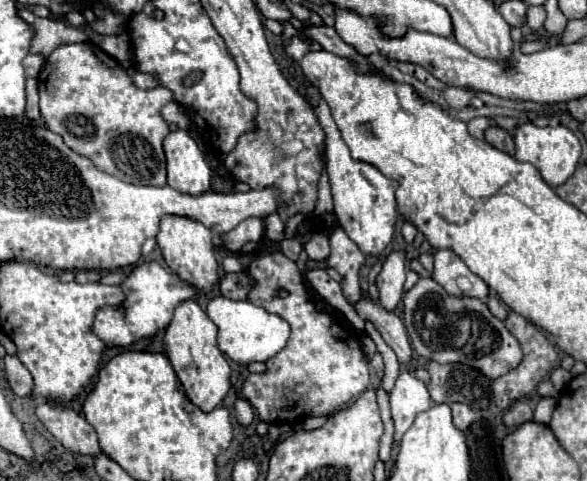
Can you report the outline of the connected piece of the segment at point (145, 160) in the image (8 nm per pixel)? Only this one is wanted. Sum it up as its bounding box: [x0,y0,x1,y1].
[38,41,174,185]

